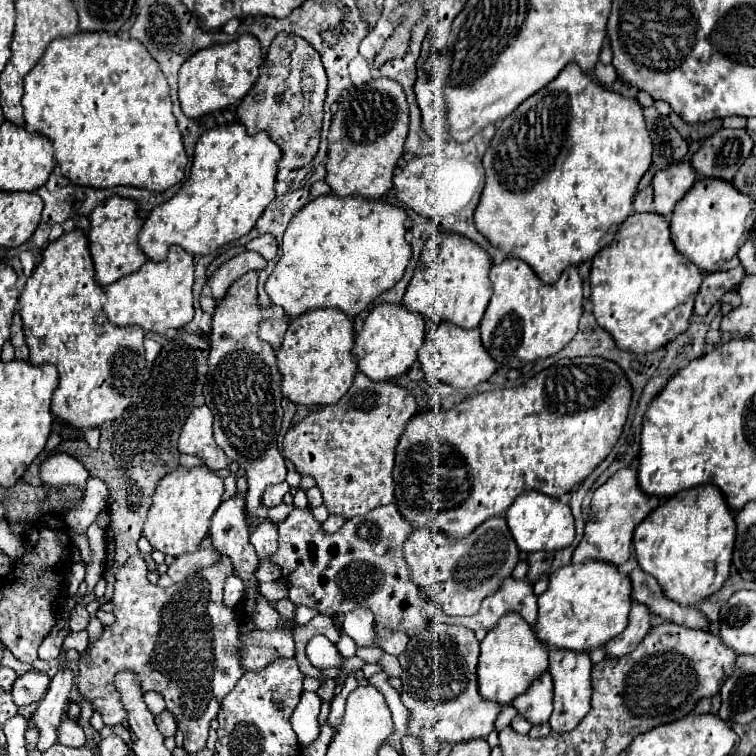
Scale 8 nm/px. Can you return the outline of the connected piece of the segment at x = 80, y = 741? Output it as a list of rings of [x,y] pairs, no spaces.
[[[68,716],[62,718],[60,722],[60,730],[58,730],[58,742],[70,748],[80,748],[86,742],[86,734],[82,730],[82,726],[78,724],[78,720],[70,720]]]

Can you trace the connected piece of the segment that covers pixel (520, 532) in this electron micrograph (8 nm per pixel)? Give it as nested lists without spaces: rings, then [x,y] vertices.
[[[524,492],[506,512],[506,522],[512,532],[514,542],[522,552],[558,552],[572,544],[574,540],[574,518],[570,506],[558,498],[548,498],[540,492]]]

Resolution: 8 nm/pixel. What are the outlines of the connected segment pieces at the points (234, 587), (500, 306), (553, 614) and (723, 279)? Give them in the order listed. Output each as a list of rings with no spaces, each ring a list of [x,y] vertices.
[[[230,576],[224,584],[224,606],[236,606],[244,596],[244,582],[240,578]]]
[[[506,258],[490,268],[490,282],[492,298],[478,330],[486,352],[498,364],[522,368],[528,362],[554,356],[576,334],[582,314],[582,278],[578,266],[568,266],[556,284],[544,284],[526,262]]]
[[[586,562],[586,564],[564,566],[554,574],[550,574],[548,590],[538,596],[538,618],[536,618],[534,634],[538,642],[542,642],[546,648],[560,648],[560,650],[574,650],[574,652],[590,652],[594,648],[600,648],[624,632],[632,606],[630,594],[632,594],[632,586],[628,582],[628,576],[622,576],[618,568],[610,564]]]
[[[739,265],[738,268],[732,268],[728,272],[716,272],[716,274],[706,274],[702,280],[702,286],[696,296],[696,306],[694,314],[706,316],[710,308],[722,300],[726,292],[730,292],[740,280],[744,278],[744,268]]]

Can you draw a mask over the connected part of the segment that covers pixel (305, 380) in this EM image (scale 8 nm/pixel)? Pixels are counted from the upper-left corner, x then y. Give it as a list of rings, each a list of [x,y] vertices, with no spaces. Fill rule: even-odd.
[[[322,308],[294,318],[288,326],[284,342],[276,352],[278,370],[282,374],[280,392],[294,404],[316,408],[318,404],[336,404],[352,386],[356,362],[350,356],[354,346],[352,320],[336,308]]]

